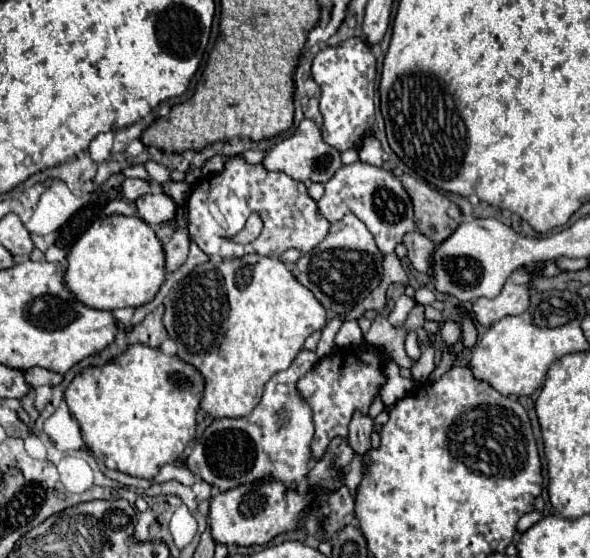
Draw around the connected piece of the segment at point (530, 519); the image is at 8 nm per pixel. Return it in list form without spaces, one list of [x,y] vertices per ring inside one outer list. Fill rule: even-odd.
[[[531,511],[531,513],[523,515],[523,517],[519,519],[519,523],[517,523],[517,531],[519,531],[519,533],[527,531],[527,527],[533,527],[541,517],[543,517],[543,515],[541,515],[539,511]]]

